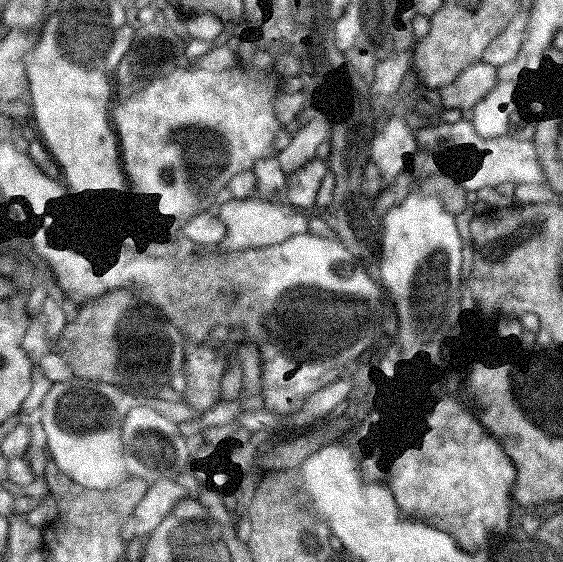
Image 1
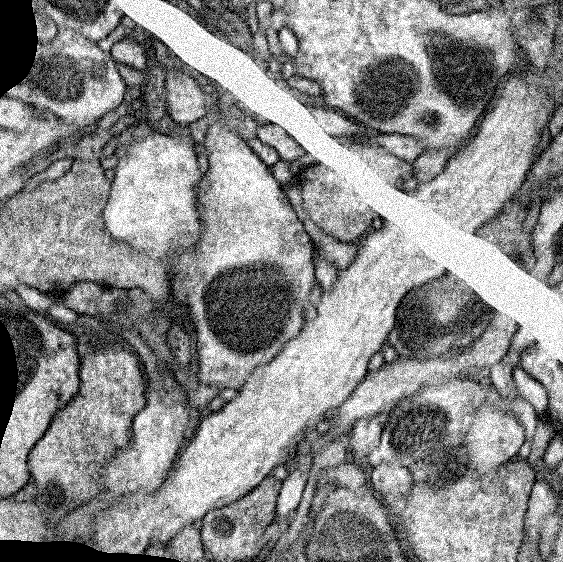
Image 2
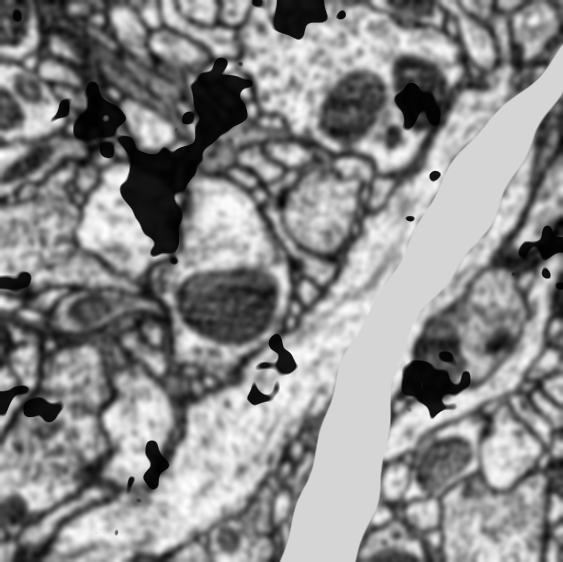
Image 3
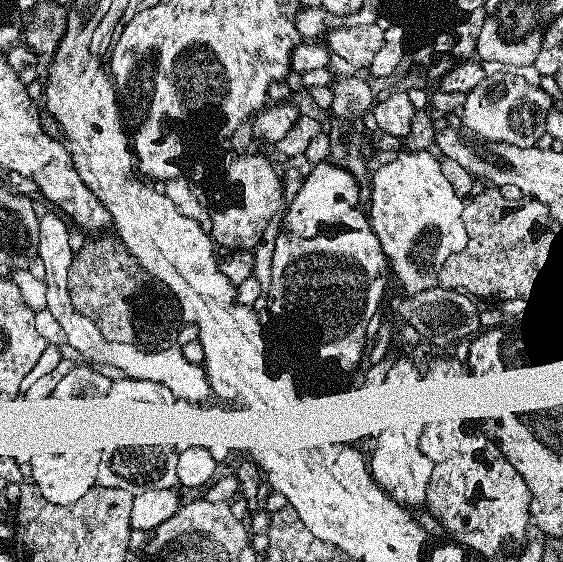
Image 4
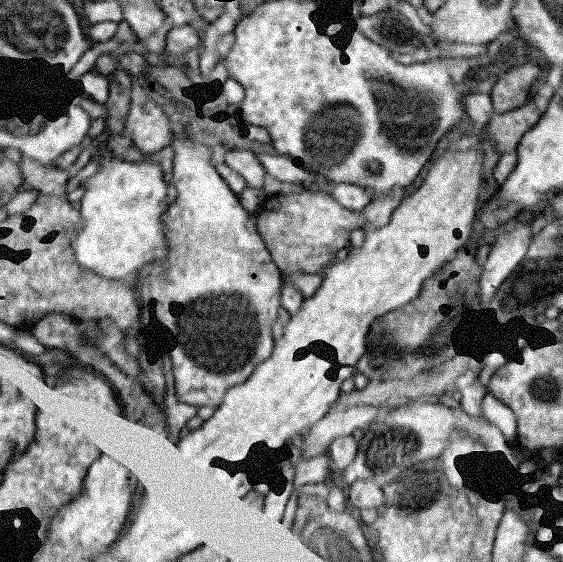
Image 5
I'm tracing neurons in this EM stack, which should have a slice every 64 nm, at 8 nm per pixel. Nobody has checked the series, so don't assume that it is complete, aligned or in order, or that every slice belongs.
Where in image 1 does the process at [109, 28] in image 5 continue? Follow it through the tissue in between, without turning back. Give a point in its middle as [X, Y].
[428, 4]

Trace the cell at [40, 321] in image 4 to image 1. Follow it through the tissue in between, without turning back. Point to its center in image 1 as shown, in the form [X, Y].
[55, 369]

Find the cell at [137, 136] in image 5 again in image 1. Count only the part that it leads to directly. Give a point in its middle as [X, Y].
[394, 149]

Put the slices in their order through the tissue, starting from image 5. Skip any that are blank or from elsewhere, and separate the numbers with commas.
5, 2, 3, 4, 1

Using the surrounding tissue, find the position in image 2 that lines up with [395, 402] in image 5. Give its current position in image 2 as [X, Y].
[424, 377]

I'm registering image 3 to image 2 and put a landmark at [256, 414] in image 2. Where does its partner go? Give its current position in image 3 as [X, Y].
[241, 410]

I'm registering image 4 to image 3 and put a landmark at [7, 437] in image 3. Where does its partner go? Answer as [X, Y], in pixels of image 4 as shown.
[514, 476]

